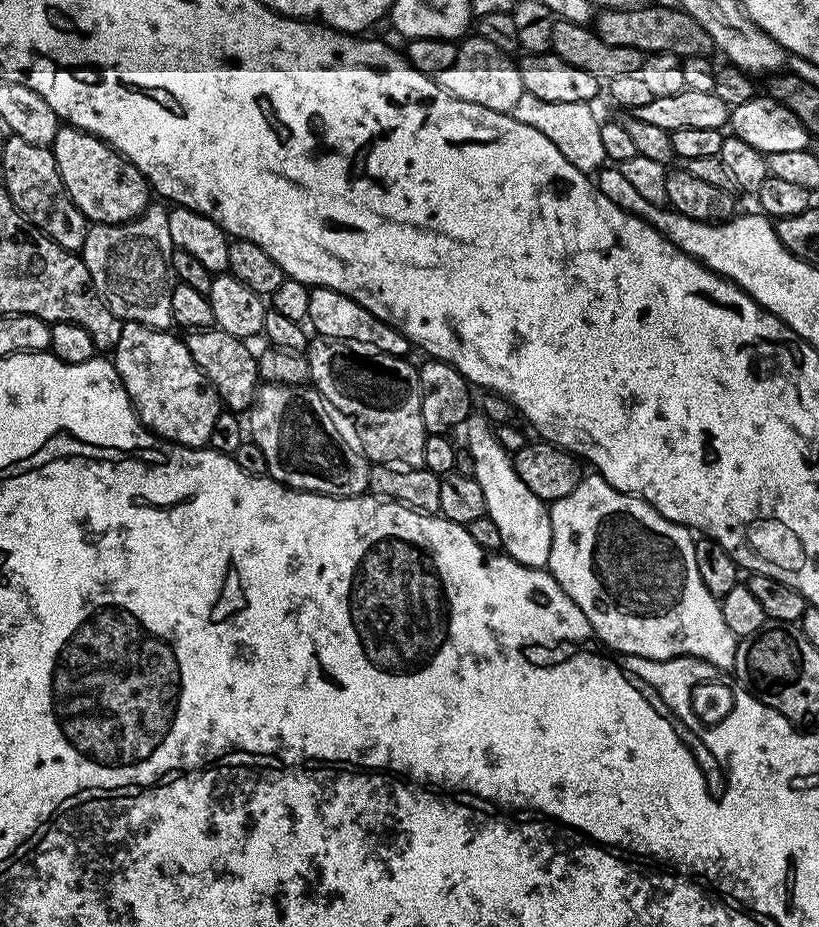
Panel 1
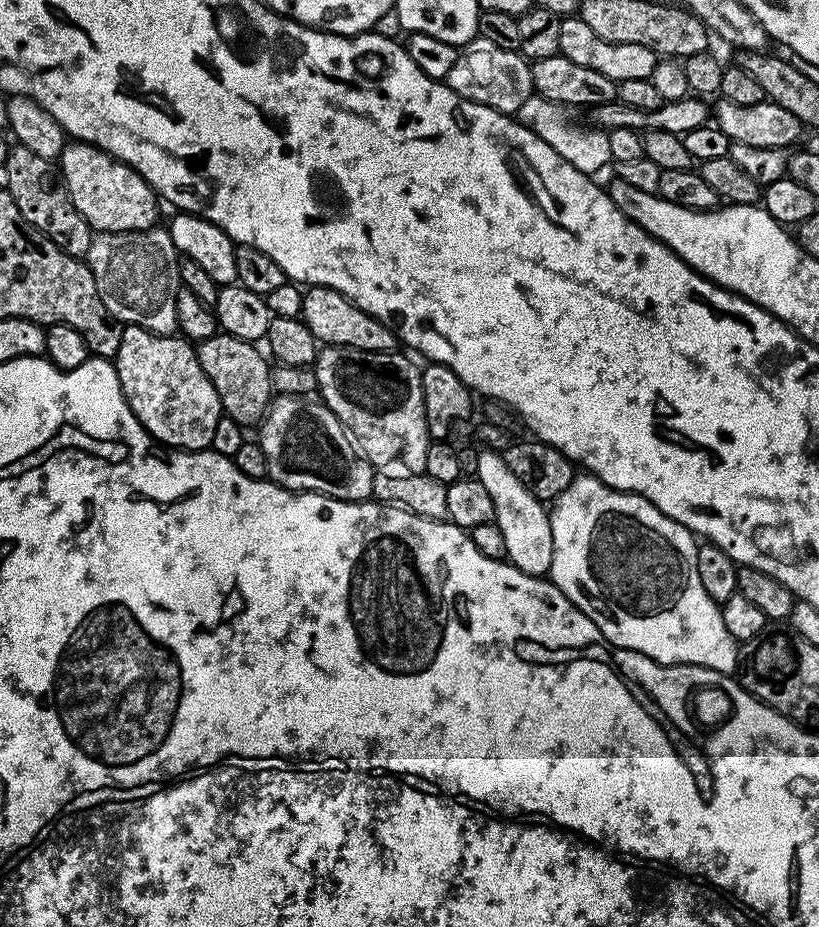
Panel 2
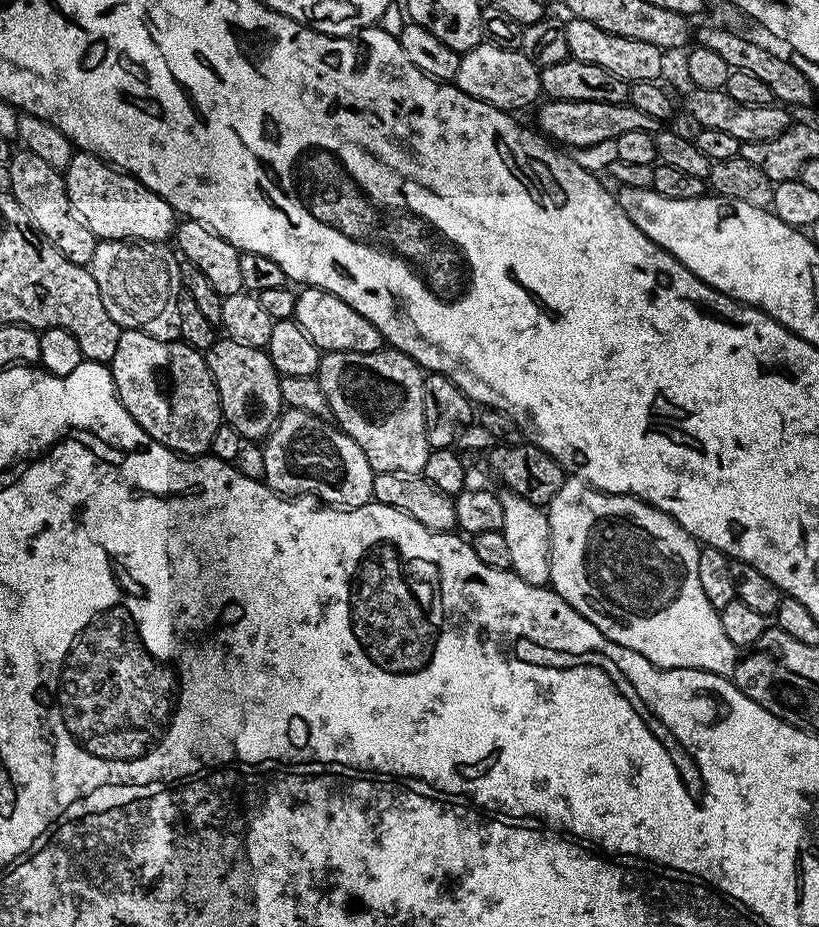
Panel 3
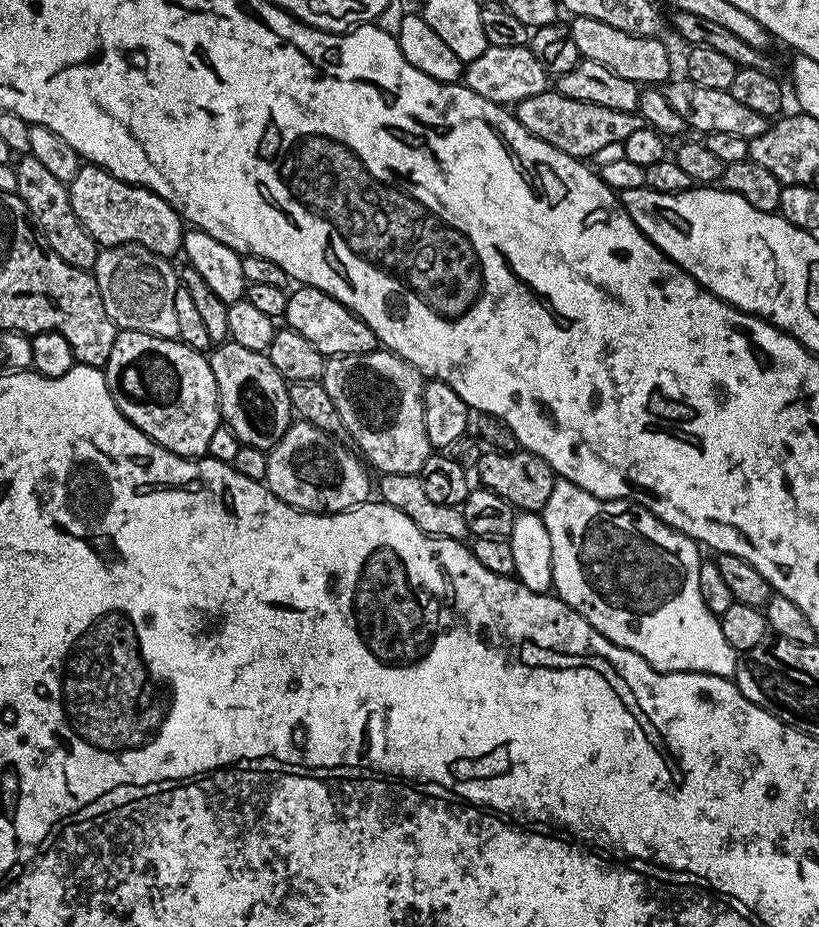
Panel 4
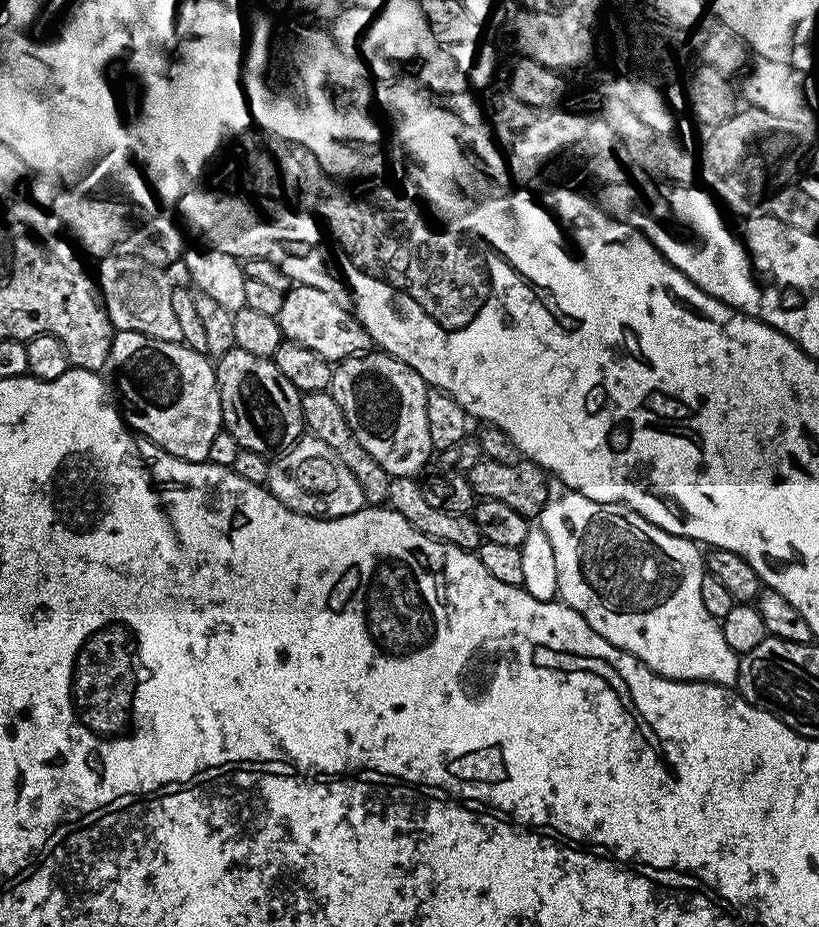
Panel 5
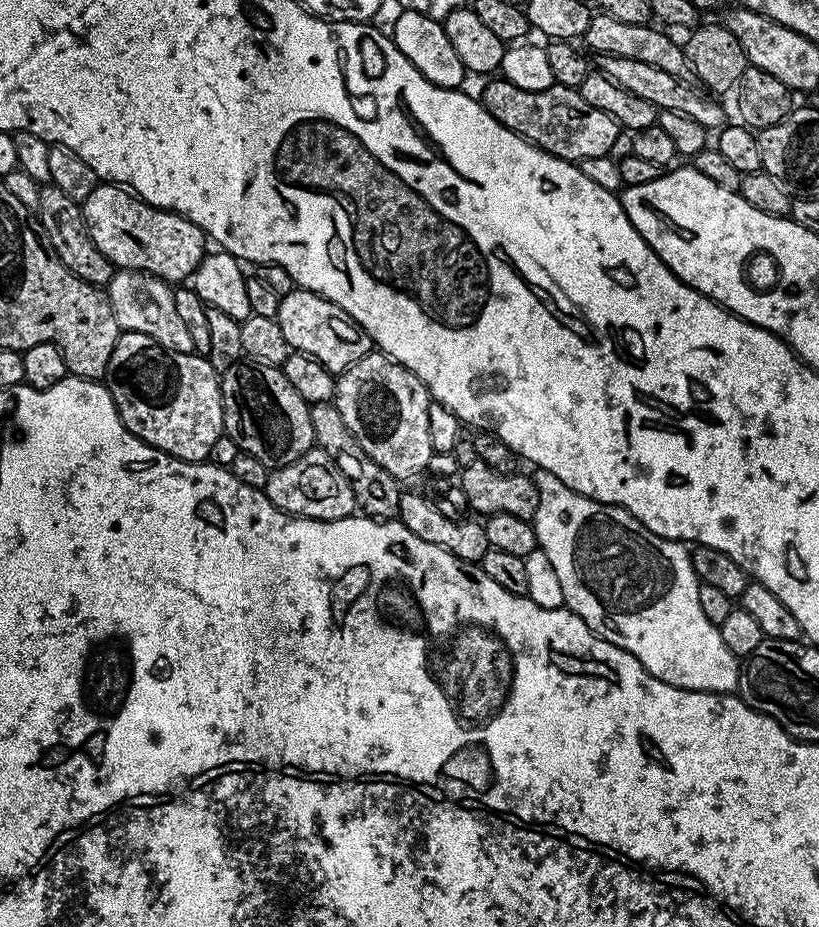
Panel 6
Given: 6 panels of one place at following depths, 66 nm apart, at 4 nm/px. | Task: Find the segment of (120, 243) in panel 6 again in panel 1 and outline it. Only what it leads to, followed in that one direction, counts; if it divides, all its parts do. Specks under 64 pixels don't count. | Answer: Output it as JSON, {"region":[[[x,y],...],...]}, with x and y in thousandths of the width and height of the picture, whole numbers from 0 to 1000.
{"region":[[[76,136],[61,159],[90,222],[95,222],[95,227],[100,227],[100,231],[112,242],[158,242],[181,225],[181,194],[128,151],[98,138]]]}

